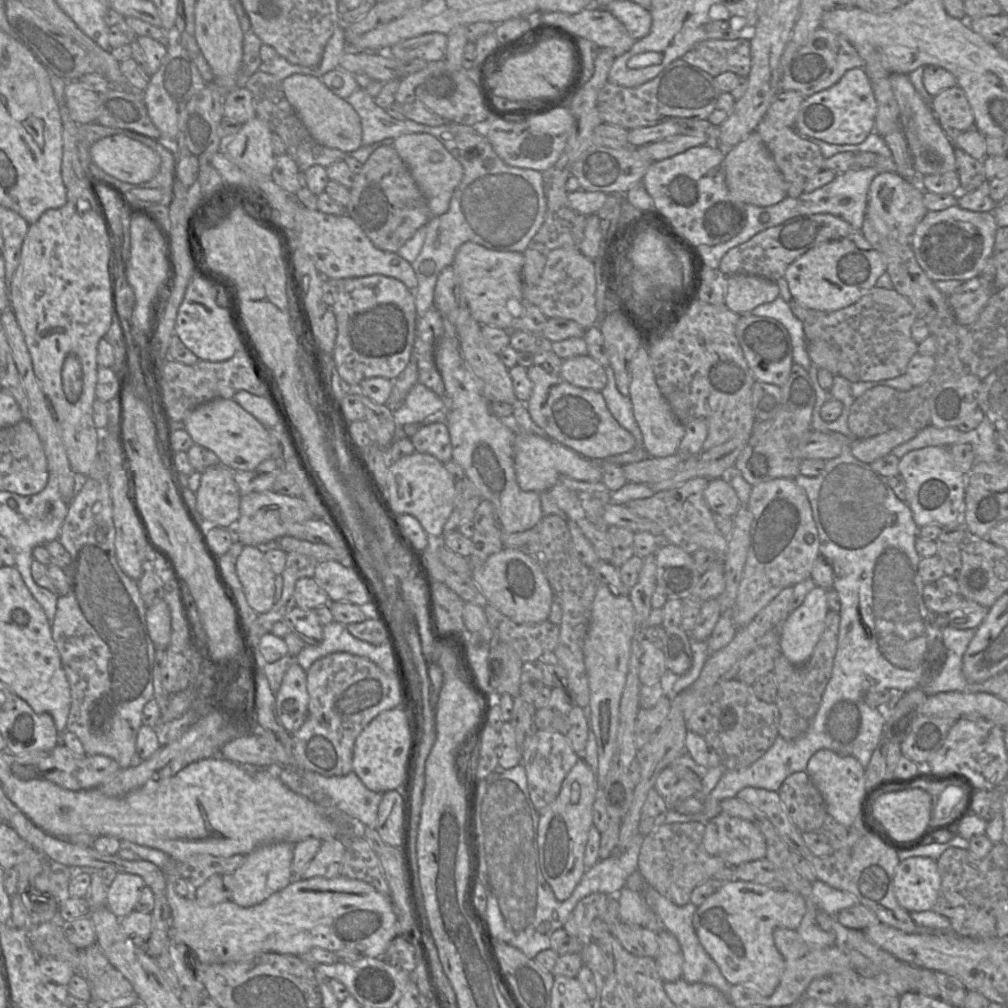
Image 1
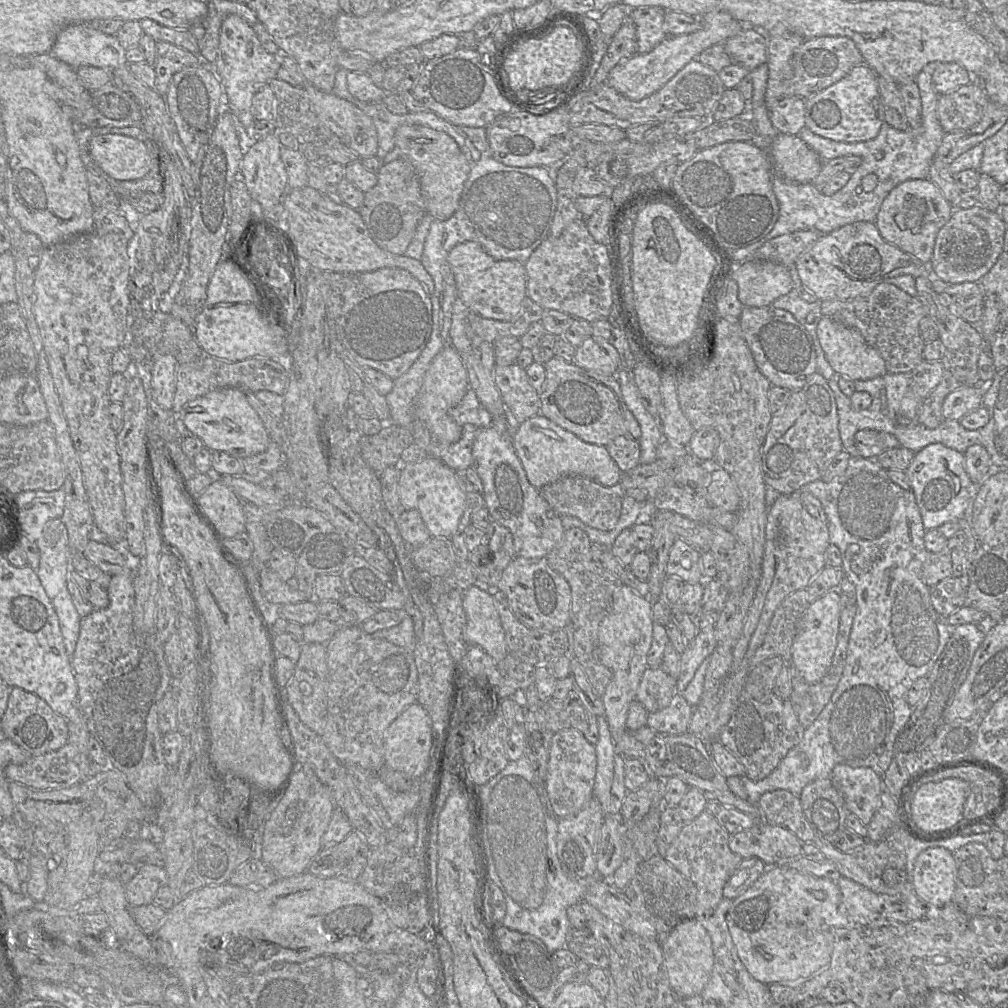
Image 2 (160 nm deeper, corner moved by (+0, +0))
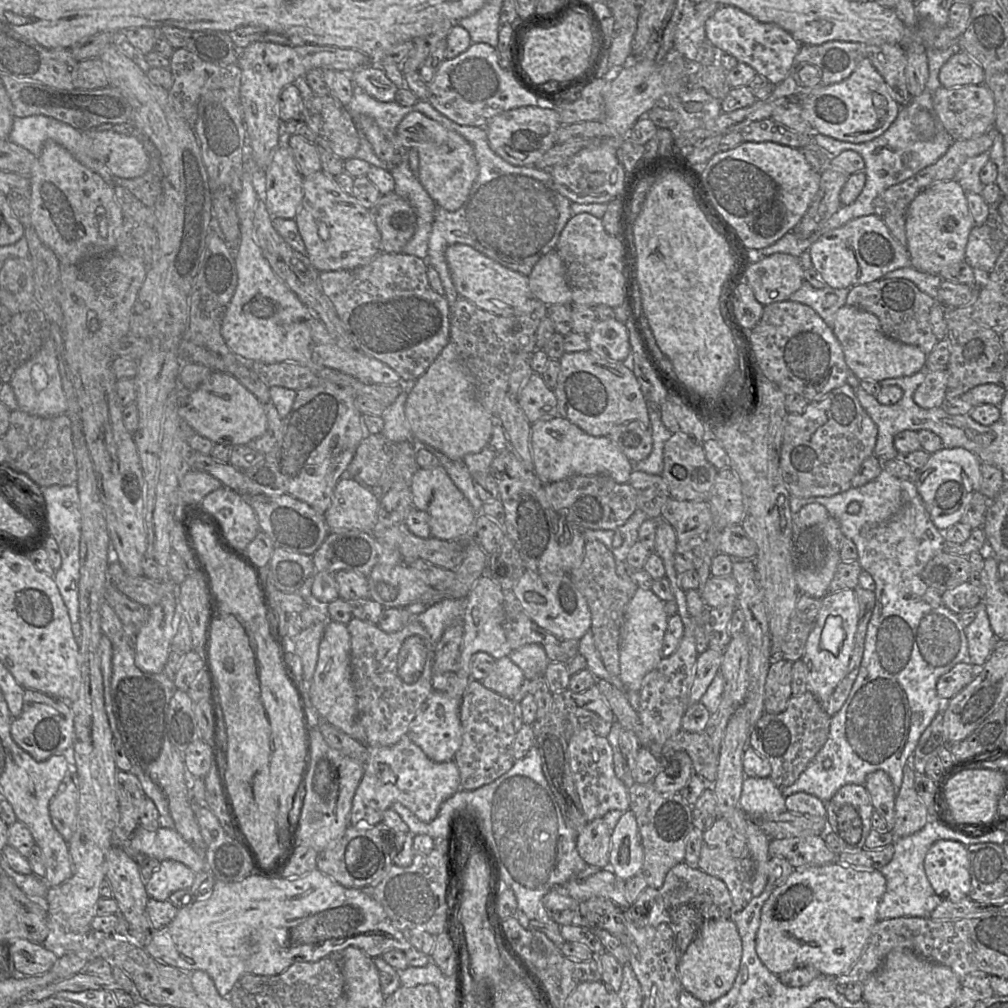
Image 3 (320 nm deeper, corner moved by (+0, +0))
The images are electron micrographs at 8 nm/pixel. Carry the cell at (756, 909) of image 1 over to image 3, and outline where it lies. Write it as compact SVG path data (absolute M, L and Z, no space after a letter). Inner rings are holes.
M839 863L796 868L772 891L762 907L756 953L765 967L778 976L800 967L813 967L827 977L847 974L860 958L873 926L879 921L878 906L885 891L886 879L880 870L860 870Z

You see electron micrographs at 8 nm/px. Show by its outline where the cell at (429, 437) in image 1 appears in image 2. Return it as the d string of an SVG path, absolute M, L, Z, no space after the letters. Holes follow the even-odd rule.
M463 427L459 441L445 448L439 448L438 458L454 471L473 466L472 447L478 427Z

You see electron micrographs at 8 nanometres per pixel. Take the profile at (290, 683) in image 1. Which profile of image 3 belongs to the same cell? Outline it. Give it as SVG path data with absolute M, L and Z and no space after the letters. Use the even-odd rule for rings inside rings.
M328 621L319 645L317 665L308 691L311 705L322 720L361 743L366 732L359 721L357 700L351 675L351 637L347 625Z

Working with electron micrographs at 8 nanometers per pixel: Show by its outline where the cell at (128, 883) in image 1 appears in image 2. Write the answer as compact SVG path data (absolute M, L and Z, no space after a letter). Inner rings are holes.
M141 864L137 874L125 884L129 905L134 908L152 904L157 891L167 885L167 880L167 873L161 864Z

